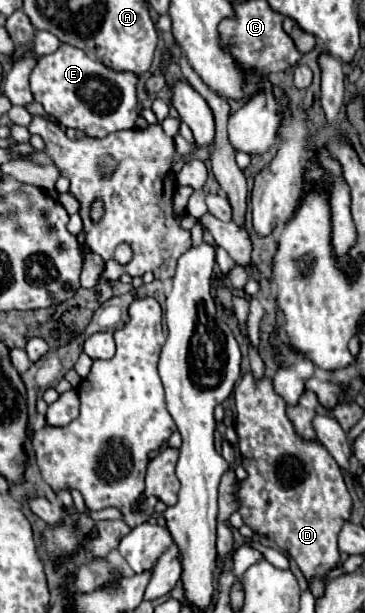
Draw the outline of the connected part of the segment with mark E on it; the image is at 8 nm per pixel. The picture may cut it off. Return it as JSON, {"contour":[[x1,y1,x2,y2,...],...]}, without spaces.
{"contour":[[61,44,57,52,41,56,31,72,31,92,35,102,43,104,43,108,53,114,59,124,83,130,91,138,105,138,111,132,135,126,137,82,139,76,133,72,115,72,71,44]]}

